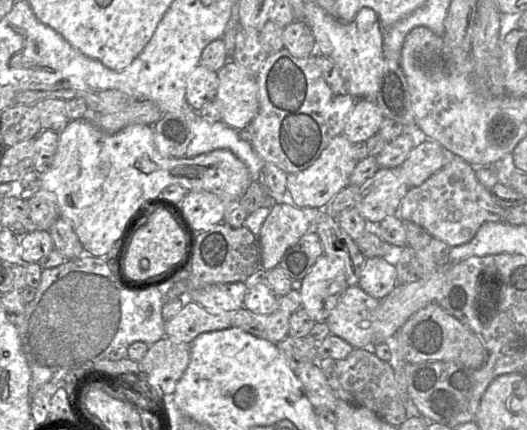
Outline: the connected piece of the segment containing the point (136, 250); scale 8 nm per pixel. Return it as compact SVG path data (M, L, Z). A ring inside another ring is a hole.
M158 210L151 216L148 224L135 233L124 263L126 274L140 281L160 276L181 263L188 250L188 237L176 216L170 211Z

